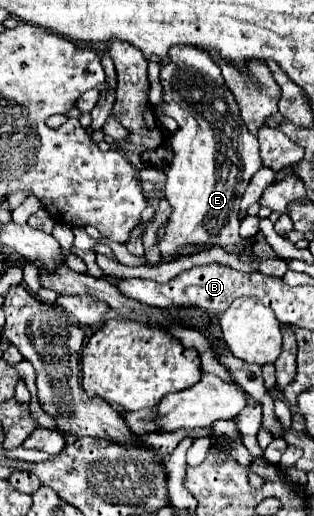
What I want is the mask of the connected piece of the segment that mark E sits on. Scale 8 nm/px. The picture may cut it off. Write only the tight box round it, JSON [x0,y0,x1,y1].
[158,48,262,260]

